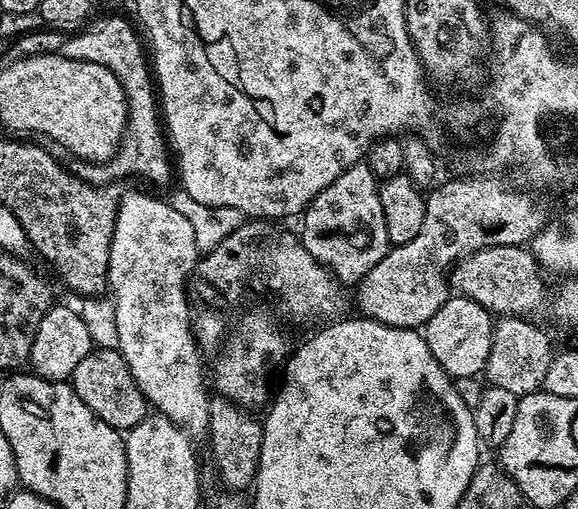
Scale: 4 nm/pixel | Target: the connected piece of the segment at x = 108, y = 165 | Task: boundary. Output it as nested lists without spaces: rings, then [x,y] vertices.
[[[98,18],[85,25],[79,32],[65,37],[62,53],[70,60],[97,62],[110,68],[110,72],[118,76],[124,95],[128,98],[128,126],[124,130],[124,139],[109,162],[99,163],[99,181],[104,184],[120,184],[123,183],[123,178],[128,178],[131,174],[141,174],[142,177],[149,178],[154,185],[160,186],[171,174],[173,177],[174,166],[170,161],[169,147],[166,145],[166,130],[162,125],[161,111],[158,109],[158,90],[154,85],[154,74],[150,69],[149,59],[146,57],[145,43],[142,38],[140,43],[140,38],[136,35],[137,27],[132,27],[126,19]]]

